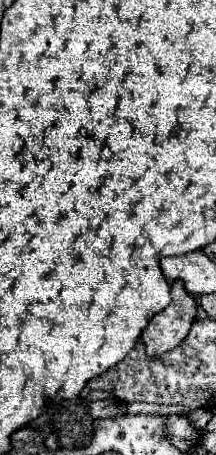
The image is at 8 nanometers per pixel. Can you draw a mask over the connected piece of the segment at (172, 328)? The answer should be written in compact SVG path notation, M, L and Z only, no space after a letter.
M180 281L172 283L172 303L160 311L142 331L142 341L146 345L146 355L160 357L162 353L178 347L196 317L196 301L186 293Z

